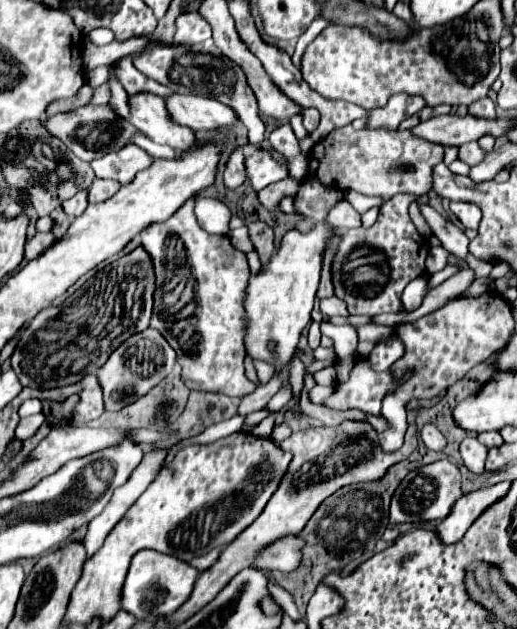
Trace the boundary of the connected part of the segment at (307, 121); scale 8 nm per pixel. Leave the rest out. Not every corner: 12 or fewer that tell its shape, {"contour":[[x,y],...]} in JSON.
{"contour":[[304,109],[304,127],[312,133],[318,127],[320,113],[316,109]]}

